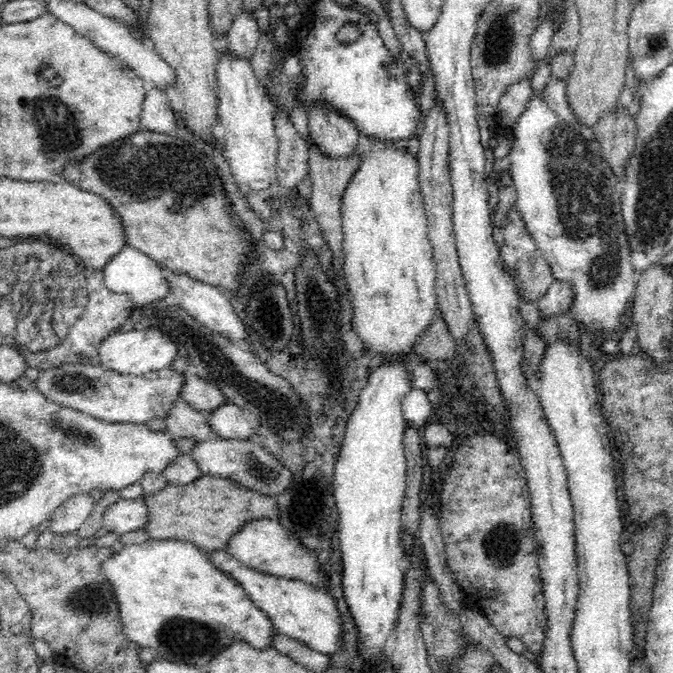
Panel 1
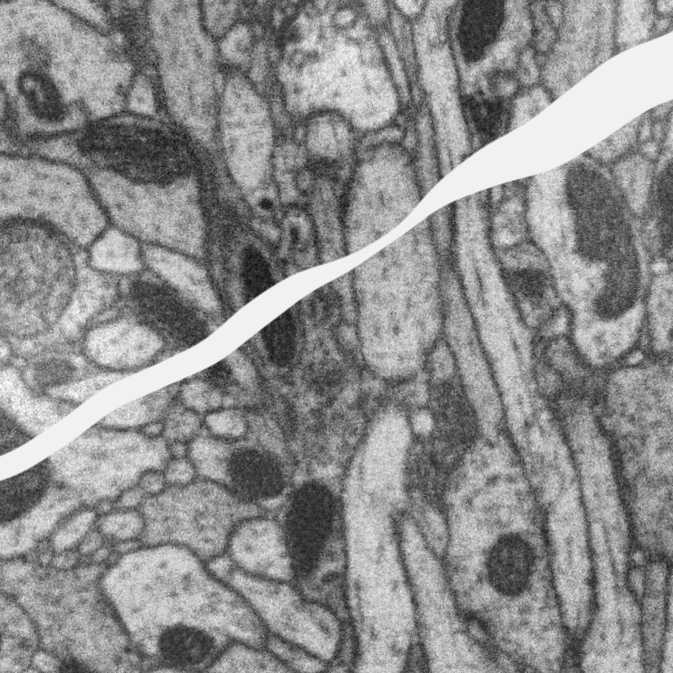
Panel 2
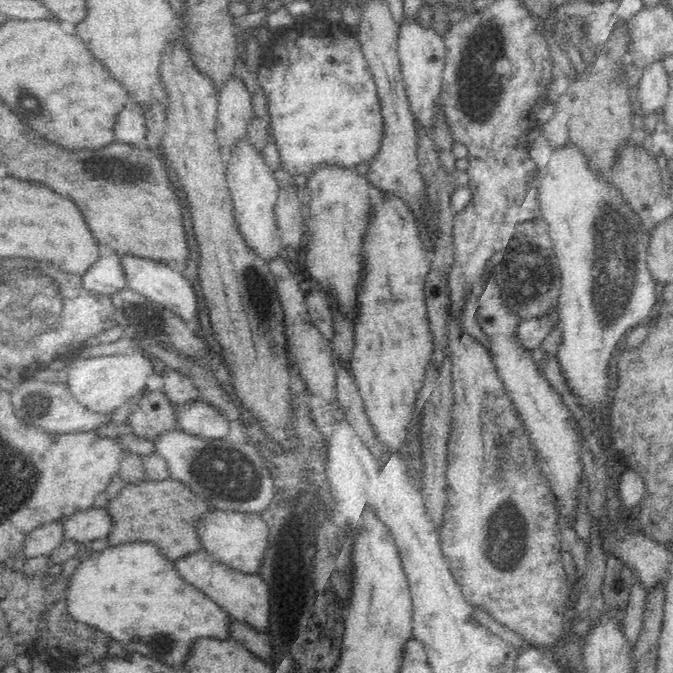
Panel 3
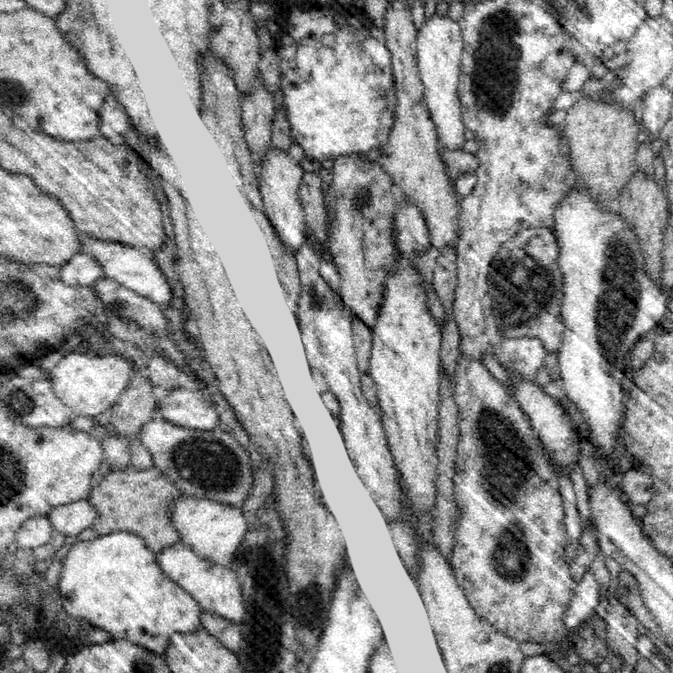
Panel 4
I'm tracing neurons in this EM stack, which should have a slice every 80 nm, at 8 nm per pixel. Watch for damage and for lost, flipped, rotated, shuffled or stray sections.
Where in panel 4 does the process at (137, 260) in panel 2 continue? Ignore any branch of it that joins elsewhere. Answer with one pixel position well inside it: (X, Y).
(84, 271)

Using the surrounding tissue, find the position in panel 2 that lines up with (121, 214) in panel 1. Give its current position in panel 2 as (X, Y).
(110, 196)

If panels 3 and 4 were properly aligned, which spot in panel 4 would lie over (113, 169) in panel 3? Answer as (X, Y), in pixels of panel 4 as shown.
(101, 164)

